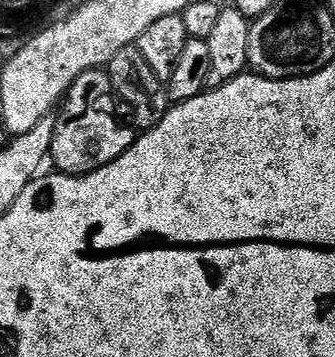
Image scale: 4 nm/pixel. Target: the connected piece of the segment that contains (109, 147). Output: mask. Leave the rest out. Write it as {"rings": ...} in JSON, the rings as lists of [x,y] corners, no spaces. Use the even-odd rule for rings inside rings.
{"rings":[[[103,68],[91,69],[81,75],[68,89],[68,94],[62,98],[62,104],[55,114],[56,126],[54,127],[54,139],[50,161],[59,172],[67,173],[74,177],[80,177],[83,173],[93,173],[96,169],[106,167],[114,159],[118,159],[133,145],[138,136],[137,130],[131,124],[122,122],[116,118],[116,105],[112,84],[107,72]]]}

